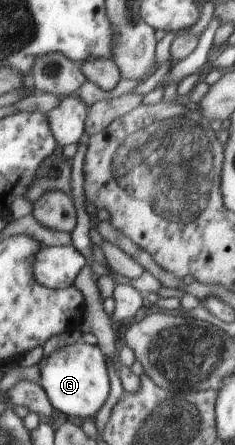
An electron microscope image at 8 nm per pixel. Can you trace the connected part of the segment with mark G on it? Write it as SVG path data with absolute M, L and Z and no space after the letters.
M78 341L75 344L54 349L38 363L40 381L52 407L68 417L94 417L110 395L110 375L106 367L106 359L98 345L85 344Z

